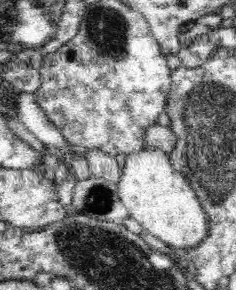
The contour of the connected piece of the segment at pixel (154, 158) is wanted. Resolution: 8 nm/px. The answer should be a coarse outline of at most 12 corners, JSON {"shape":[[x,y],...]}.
{"shape":[[161,148],[125,156],[128,215],[172,252],[199,245],[208,217]]}

